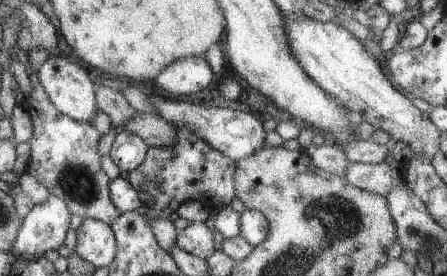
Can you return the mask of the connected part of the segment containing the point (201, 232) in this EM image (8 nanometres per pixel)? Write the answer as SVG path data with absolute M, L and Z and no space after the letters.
M189 223L183 230L177 231L176 246L188 254L206 260L215 251L212 230L206 226L206 223Z

